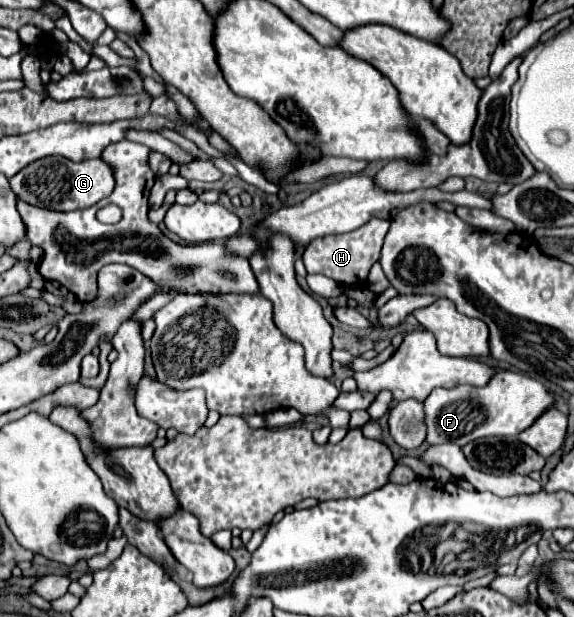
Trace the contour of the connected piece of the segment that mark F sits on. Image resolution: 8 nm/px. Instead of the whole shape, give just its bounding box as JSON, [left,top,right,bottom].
[425,371,555,447]

